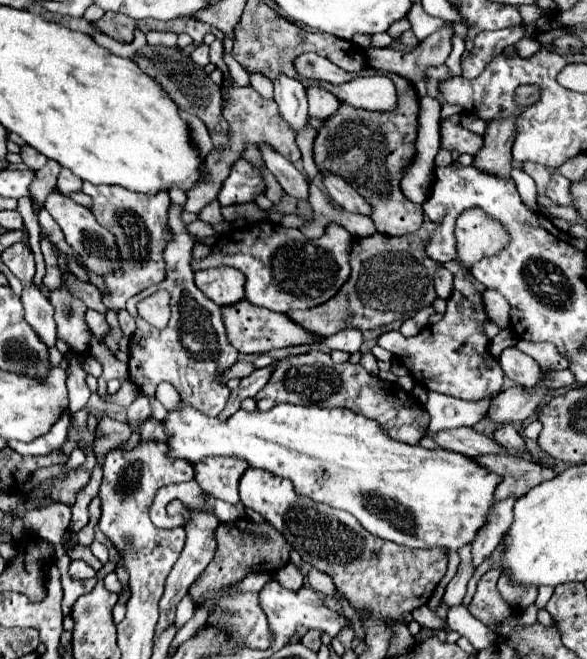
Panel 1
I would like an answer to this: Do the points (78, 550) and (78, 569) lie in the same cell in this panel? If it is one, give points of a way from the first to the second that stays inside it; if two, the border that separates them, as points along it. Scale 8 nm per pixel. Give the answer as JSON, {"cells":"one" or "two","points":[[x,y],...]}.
{"cells":"two","points":[[72,560],[83,560],[85,561],[85,563],[91,565],[91,567],[93,567],[93,569],[95,569],[96,572]]}

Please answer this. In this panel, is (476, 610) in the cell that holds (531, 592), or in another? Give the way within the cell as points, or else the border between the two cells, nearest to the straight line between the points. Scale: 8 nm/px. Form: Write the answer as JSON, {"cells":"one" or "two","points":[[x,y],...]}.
{"cells":"two","points":[[502,570],[497,582],[499,595],[513,609],[518,610],[519,613]]}

